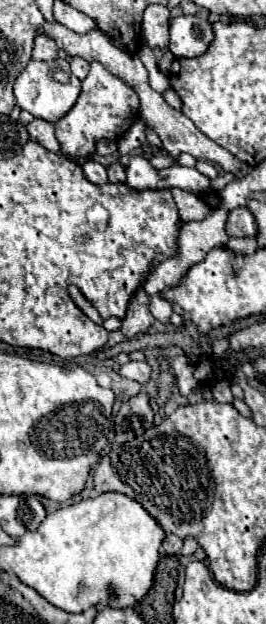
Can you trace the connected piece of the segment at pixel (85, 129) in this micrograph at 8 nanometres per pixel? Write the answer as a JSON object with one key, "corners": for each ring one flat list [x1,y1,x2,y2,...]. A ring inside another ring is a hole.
{"corners":[[91,63,89,75,83,81,77,103,71,107,67,115,63,115,55,123,61,151,73,159,91,157,95,153,97,141,101,139,117,141,125,135,125,131,137,117,137,109,139,109,137,93,129,85,125,85,121,79,117,79,115,75,109,75,109,71,101,67,101,63]]}

